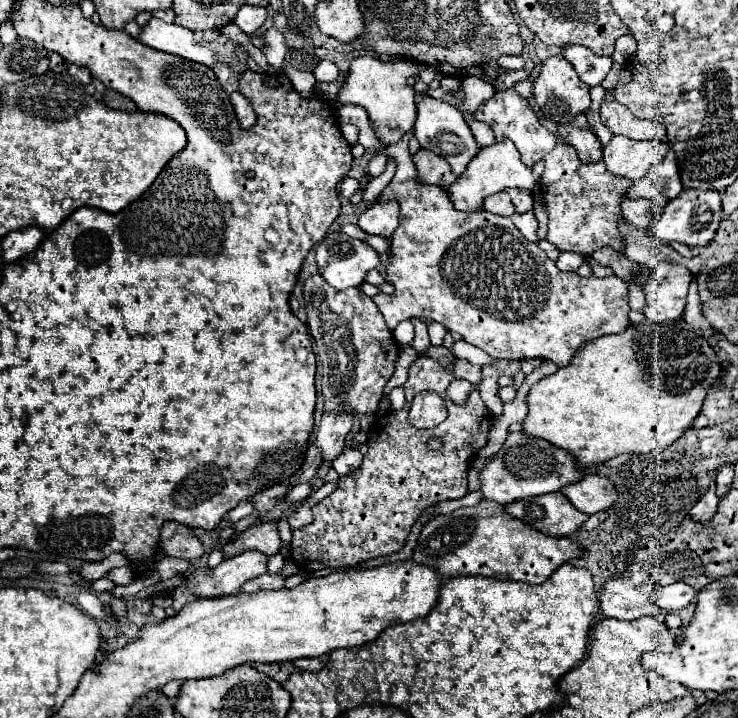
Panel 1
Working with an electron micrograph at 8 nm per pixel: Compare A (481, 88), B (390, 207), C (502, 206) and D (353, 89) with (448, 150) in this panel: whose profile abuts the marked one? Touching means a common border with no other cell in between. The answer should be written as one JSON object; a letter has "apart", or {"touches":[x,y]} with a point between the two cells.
{"A":{"touches":[461,112]},"B":"apart","C":"apart","D":{"touches":[416,111]}}

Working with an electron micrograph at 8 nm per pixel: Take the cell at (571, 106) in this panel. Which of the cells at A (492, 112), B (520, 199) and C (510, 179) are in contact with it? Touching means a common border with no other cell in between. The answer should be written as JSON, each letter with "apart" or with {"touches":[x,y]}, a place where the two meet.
{"A":{"touches":[537,113]},"B":"apart","C":"apart"}

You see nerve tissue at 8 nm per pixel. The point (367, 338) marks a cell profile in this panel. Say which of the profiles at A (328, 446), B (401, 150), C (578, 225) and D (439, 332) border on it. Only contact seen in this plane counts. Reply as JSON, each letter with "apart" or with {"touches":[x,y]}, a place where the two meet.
{"A":{"touches":[338,414]},"B":{"touches":[381,314]},"C":"apart","D":"apart"}

